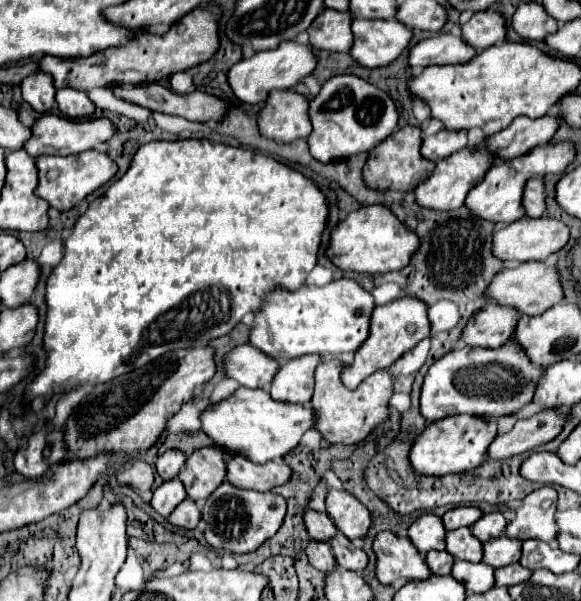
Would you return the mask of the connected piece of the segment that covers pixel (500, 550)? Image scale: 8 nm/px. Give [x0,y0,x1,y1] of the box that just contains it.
[483,536,521,568]

